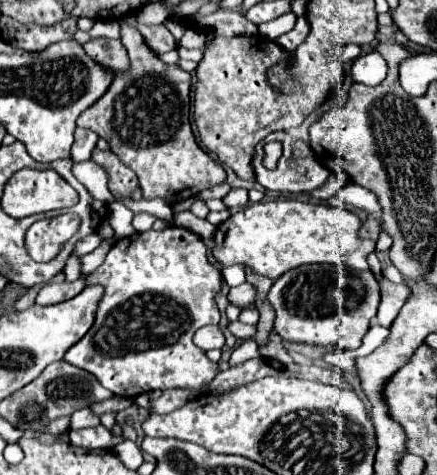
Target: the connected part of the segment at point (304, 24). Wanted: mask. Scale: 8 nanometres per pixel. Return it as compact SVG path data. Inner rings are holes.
M300 16L300 18L296 20L296 26L294 26L288 34L278 36L278 38L276 38L276 42L278 42L278 46L280 46L280 48L284 48L288 54L292 54L292 52L294 52L294 50L304 42L304 40L306 40L308 32L310 32L308 20L306 20L304 16Z

